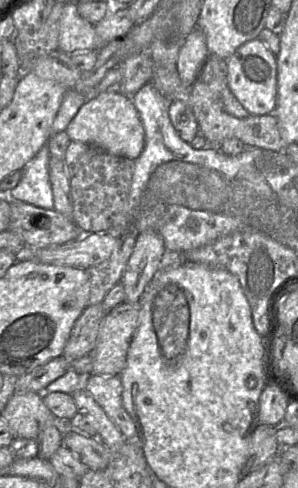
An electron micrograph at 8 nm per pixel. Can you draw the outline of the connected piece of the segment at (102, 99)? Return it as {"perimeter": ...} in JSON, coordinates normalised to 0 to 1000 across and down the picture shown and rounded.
{"perimeter":[[[362,186],[292,199],[221,262],[235,289],[322,299],[379,318],[453,328],[487,297],[487,270],[440,197]]]}

